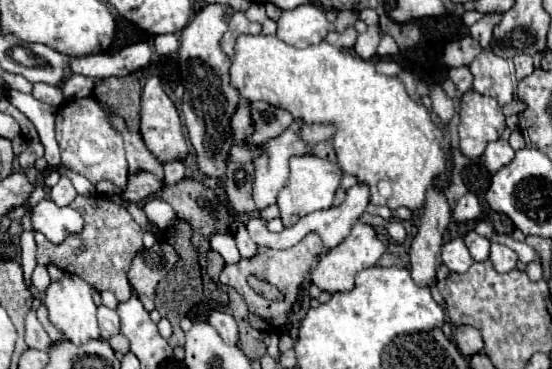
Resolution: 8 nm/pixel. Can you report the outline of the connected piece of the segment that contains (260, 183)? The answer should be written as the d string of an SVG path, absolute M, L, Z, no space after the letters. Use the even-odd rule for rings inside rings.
M295 120L291 128L283 132L283 136L277 136L275 140L263 144L263 156L259 156L259 160L253 160L257 170L253 184L253 200L259 212L275 204L279 188L283 188L283 184L287 182L291 154L311 154L311 146L307 146L297 136L301 124L301 120Z

